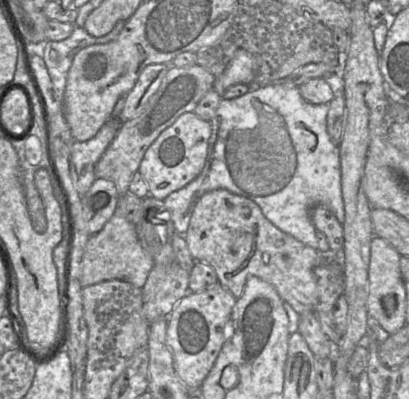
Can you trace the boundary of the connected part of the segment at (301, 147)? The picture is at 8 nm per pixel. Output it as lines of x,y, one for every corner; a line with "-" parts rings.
271,83
246,94
222,99
216,114
210,120
211,136
206,164
202,172
185,187
171,193
163,202
169,210
178,233
184,235
189,227
198,200
207,192
226,189
251,199
261,208
264,216
282,232
303,244
318,249
316,228
310,211
318,205
326,206
343,224
345,210
341,190
341,167
339,146
327,131
328,103
313,104
301,95
299,87

